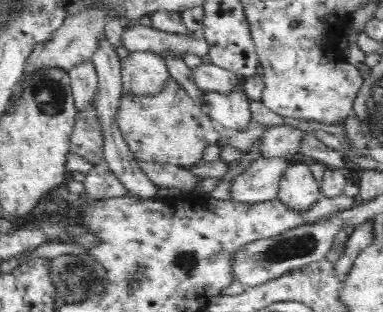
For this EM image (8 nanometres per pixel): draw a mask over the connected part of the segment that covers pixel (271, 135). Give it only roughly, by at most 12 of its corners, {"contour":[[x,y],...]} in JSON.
{"contour":[[271,126],[261,138],[265,159],[299,154],[303,130]]}

